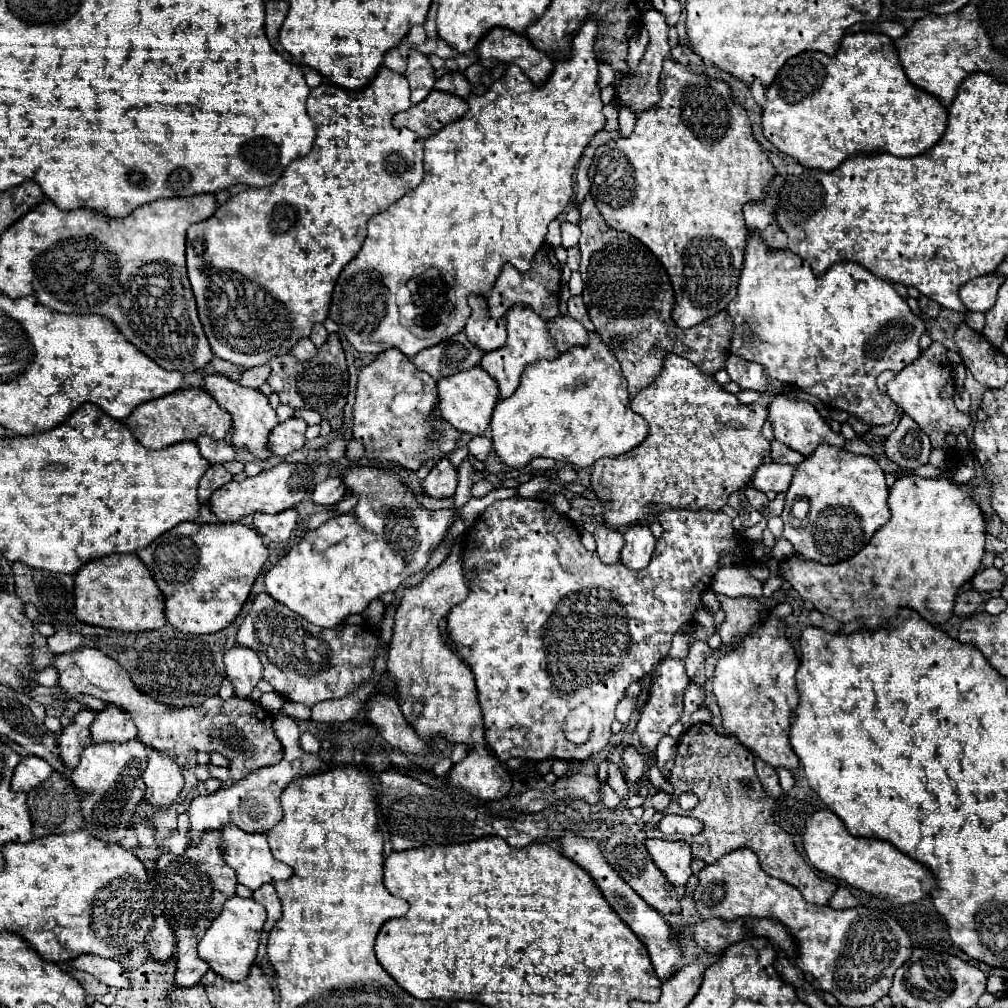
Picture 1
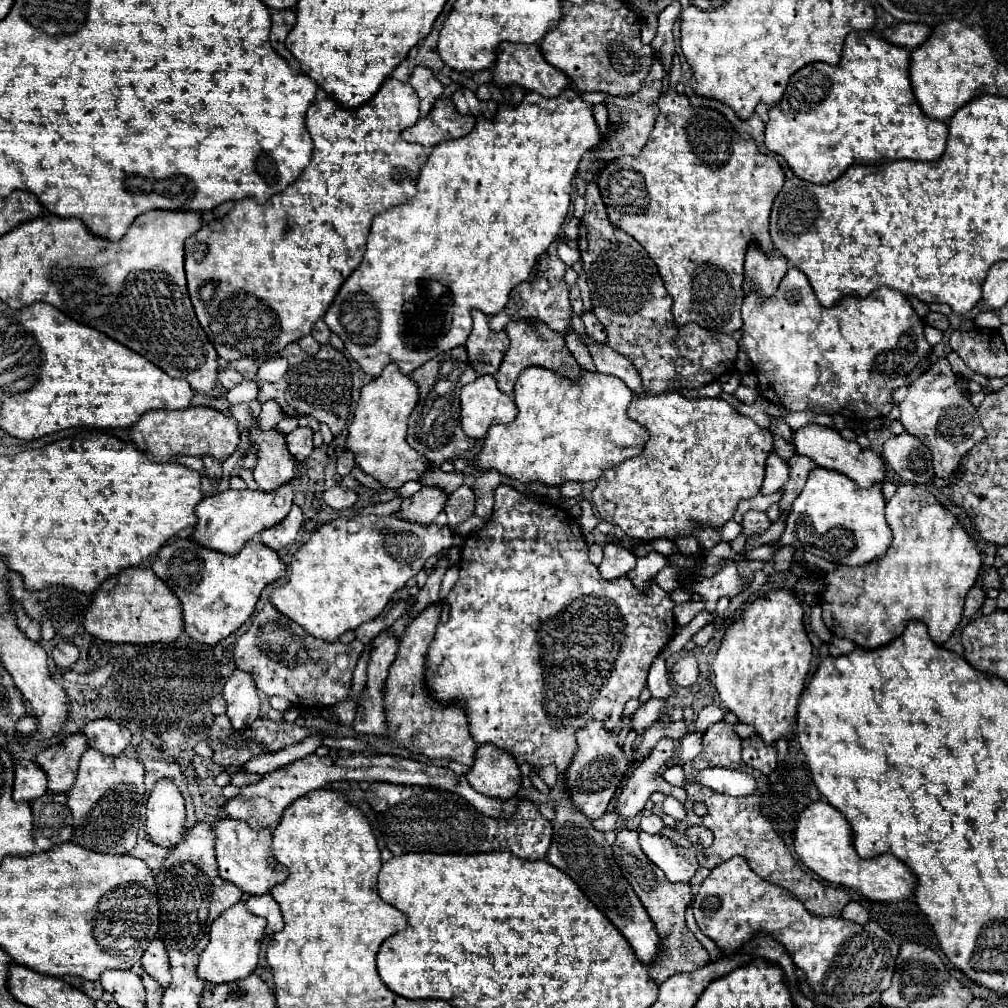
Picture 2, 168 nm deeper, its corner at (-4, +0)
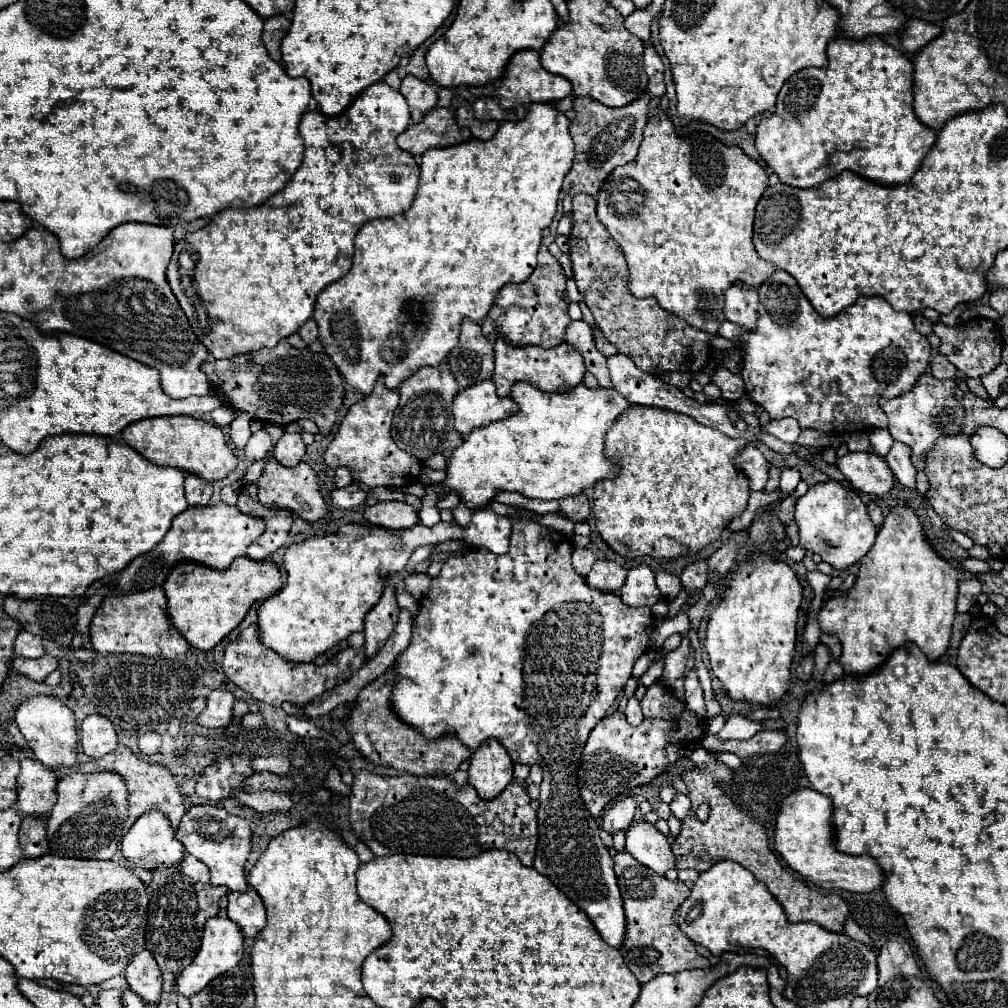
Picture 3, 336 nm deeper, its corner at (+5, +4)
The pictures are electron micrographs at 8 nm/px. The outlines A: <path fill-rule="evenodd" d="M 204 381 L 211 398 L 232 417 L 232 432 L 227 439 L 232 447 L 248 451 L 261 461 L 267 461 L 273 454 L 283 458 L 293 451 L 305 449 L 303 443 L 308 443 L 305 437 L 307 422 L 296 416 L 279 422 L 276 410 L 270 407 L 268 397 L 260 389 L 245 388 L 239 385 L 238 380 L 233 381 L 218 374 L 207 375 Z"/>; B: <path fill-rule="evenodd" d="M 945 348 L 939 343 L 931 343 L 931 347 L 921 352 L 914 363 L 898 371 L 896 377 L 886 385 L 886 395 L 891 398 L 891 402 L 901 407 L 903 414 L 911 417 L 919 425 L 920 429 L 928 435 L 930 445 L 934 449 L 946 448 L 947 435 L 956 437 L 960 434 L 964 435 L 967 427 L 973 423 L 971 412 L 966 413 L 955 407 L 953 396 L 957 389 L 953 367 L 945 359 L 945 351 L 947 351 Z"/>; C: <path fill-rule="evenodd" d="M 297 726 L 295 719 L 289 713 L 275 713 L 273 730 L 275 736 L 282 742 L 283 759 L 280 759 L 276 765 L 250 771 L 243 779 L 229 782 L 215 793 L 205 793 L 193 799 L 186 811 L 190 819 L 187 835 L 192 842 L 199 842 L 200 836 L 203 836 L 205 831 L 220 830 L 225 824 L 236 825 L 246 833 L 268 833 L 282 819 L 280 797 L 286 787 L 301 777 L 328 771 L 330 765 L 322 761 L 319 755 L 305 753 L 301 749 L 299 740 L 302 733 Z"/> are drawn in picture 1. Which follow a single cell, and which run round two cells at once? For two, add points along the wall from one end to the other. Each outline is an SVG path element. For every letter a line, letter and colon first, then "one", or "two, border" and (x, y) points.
A: two, border (280, 422), (269, 433), (269, 449), (274, 453)
B: one
C: one

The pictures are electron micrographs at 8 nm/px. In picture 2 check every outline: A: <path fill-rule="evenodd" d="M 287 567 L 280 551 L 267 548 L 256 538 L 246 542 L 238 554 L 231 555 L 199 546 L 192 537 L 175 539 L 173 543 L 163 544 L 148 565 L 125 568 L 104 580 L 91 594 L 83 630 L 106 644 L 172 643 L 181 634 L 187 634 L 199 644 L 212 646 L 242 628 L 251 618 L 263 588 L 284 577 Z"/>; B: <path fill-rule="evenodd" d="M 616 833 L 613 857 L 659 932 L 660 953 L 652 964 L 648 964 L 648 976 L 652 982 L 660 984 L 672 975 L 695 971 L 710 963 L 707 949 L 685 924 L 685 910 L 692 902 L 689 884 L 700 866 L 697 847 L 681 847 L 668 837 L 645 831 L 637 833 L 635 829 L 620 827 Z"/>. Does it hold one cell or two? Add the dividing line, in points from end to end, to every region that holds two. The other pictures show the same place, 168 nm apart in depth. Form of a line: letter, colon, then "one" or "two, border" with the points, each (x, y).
A: two, border (148, 564), (180, 602), (184, 633)
B: two, border (639, 833), (637, 842), (640, 848), (664, 876), (673, 883), (688, 885)

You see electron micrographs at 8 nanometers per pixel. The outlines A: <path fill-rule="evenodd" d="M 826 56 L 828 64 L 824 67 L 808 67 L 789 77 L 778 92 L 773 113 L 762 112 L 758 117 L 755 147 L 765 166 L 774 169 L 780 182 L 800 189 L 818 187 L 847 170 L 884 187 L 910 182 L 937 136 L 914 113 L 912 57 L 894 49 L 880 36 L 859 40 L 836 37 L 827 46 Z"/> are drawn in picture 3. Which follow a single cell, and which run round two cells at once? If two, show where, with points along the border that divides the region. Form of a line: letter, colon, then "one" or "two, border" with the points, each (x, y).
A: one

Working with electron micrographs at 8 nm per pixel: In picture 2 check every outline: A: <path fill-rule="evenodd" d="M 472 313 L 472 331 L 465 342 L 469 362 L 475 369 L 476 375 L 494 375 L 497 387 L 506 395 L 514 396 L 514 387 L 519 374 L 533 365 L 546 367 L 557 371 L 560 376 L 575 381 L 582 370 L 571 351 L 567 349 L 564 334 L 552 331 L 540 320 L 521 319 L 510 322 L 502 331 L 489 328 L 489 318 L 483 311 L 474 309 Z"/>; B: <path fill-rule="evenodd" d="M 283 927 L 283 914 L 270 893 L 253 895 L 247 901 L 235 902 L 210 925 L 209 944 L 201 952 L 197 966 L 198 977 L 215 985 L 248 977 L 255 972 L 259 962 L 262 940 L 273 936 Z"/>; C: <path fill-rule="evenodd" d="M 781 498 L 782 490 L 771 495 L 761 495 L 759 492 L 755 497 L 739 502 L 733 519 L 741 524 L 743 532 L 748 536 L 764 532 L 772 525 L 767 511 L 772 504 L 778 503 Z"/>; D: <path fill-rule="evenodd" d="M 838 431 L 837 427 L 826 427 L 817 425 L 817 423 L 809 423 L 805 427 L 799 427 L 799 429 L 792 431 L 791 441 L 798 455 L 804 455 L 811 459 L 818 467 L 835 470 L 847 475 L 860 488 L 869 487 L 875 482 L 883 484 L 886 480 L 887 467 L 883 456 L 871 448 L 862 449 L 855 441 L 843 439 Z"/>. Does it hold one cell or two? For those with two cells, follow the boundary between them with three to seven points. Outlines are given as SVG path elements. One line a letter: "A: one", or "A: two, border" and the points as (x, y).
A: two, border (504, 329), (509, 343), (495, 374)
B: two, border (246, 901), (246, 907), (264, 920), (266, 936)
C: two, border (766, 512), (749, 509), (744, 513), (742, 521), (739, 523)
D: one

